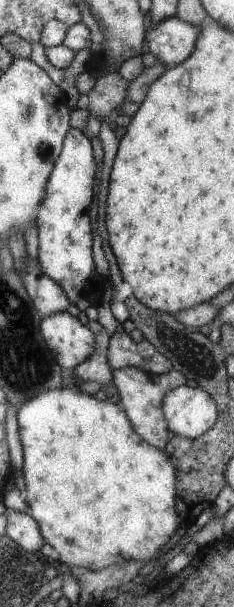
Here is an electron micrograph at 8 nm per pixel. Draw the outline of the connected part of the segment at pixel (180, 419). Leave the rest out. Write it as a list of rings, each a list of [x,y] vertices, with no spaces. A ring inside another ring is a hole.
[[[179,386],[169,389],[161,401],[161,411],[172,435],[195,439],[217,419],[217,405],[203,389]]]

